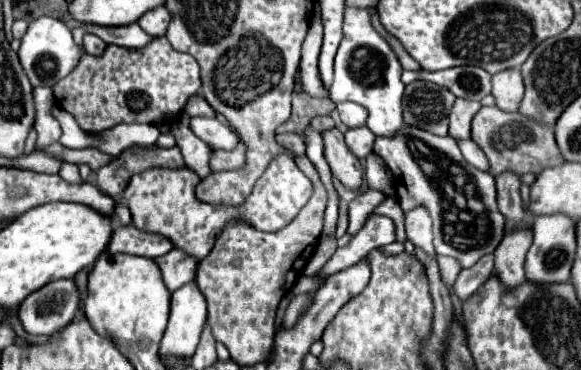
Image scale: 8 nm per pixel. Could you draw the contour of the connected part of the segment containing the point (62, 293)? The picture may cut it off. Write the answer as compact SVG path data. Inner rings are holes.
M56 280L32 292L18 306L18 318L28 334L56 334L72 322L78 302L74 280Z

